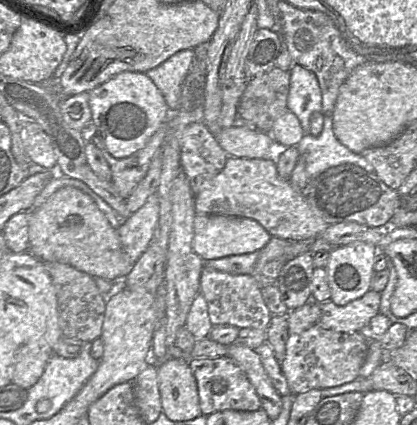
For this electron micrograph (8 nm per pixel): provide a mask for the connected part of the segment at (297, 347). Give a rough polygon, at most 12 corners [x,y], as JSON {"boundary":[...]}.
{"boundary":[[317,324],[290,334],[292,395],[357,379],[369,340]]}

